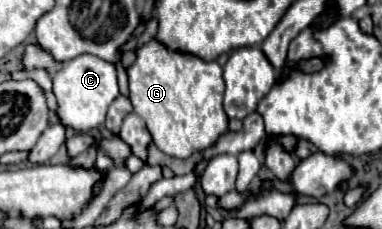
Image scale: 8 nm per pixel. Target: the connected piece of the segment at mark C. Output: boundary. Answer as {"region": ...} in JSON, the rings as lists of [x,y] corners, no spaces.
{"region":[[[82,54],[68,60],[58,72],[52,76],[52,92],[58,102],[58,118],[66,128],[76,132],[88,132],[104,124],[106,110],[112,100],[120,94],[116,82],[116,66],[104,62],[92,54]]]}

